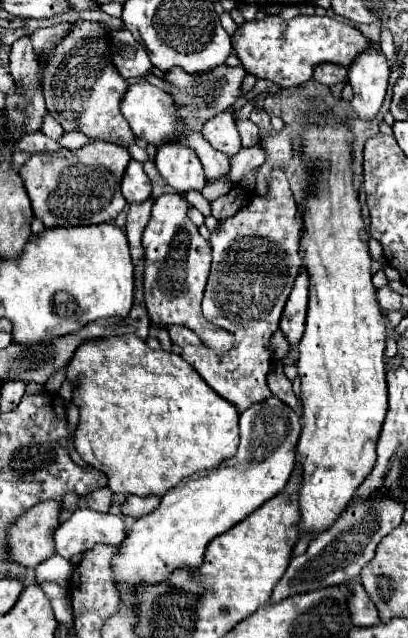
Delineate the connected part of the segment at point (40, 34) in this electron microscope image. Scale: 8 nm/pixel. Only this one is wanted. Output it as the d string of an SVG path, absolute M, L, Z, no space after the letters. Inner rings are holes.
M60 23L56 27L48 27L48 29L36 29L34 33L30 33L32 37L32 45L34 45L34 51L40 53L42 57L50 55L54 45L70 31L70 23Z

